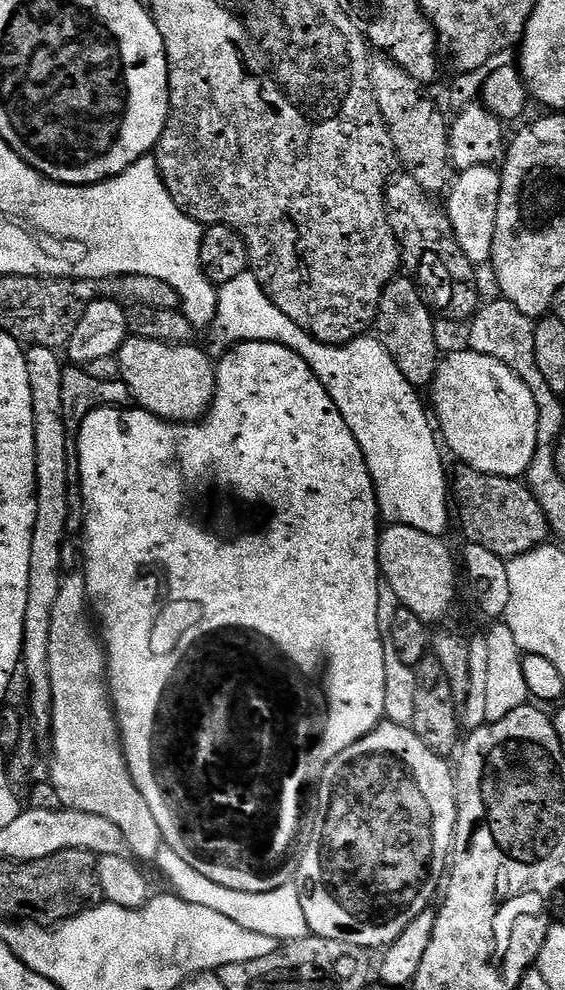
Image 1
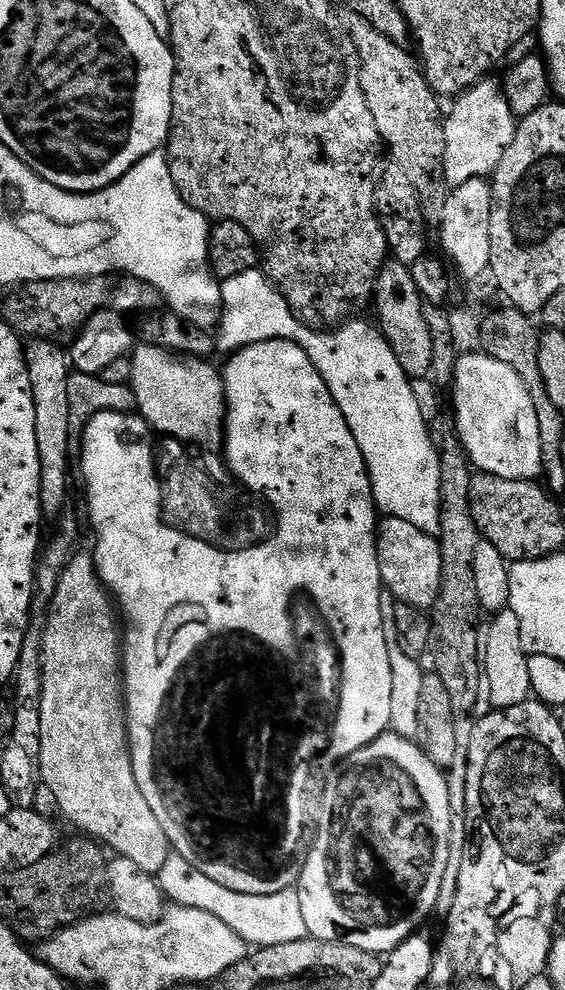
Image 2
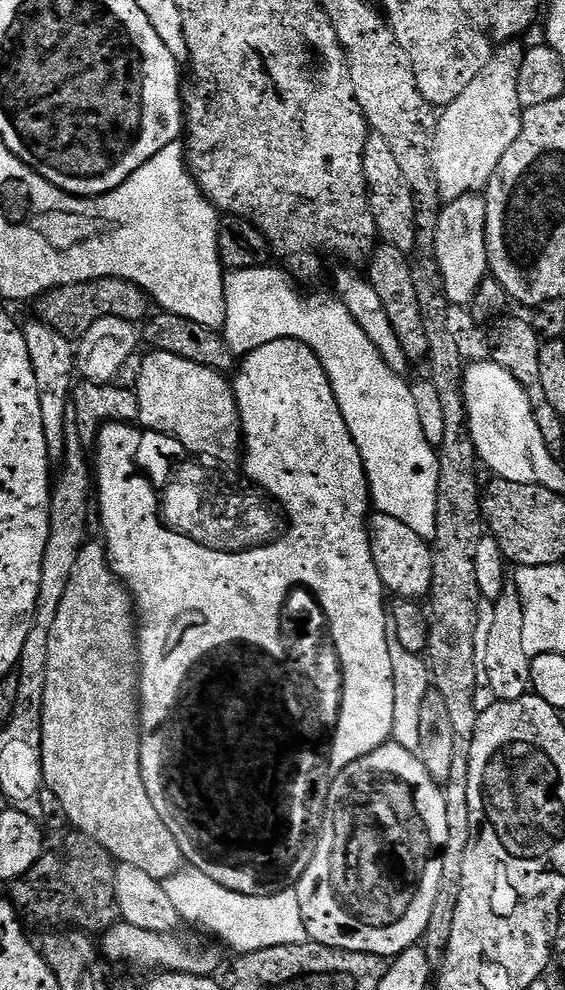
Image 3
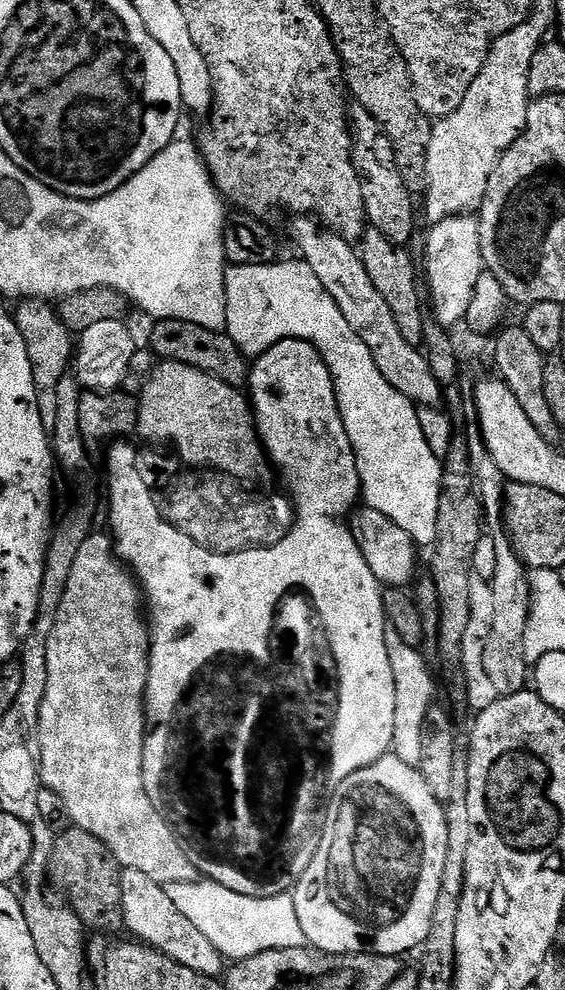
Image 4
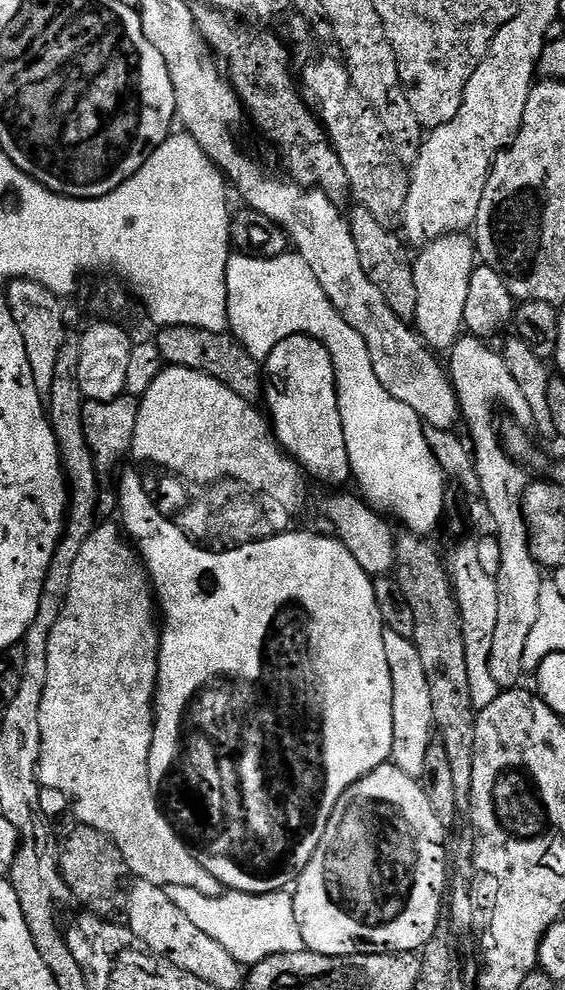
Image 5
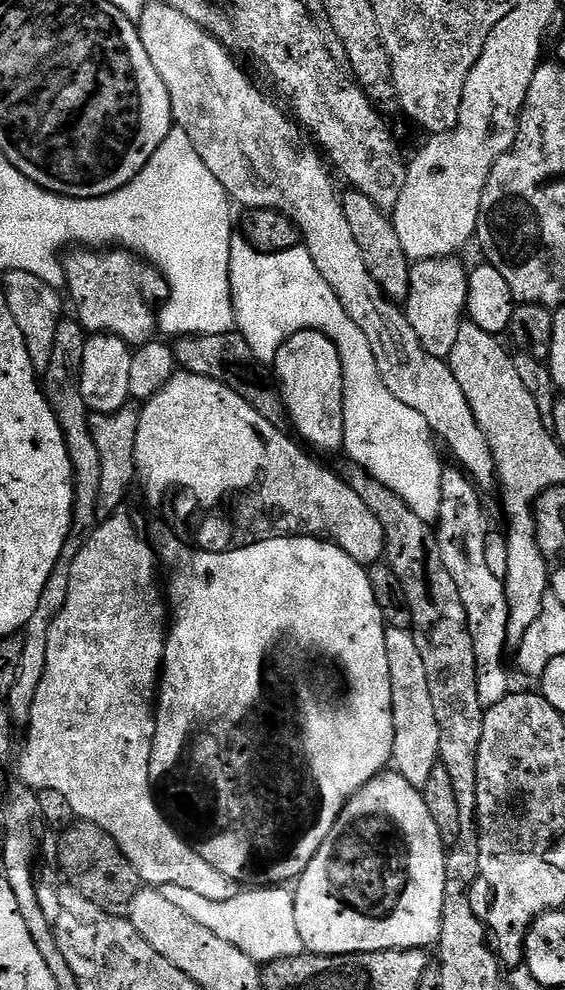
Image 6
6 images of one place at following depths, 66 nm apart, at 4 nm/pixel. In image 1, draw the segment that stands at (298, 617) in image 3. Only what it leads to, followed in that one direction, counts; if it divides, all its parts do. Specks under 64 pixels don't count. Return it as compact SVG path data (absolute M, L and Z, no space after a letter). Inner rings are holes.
M245 340L244 343L227 349L219 357L216 364L216 397L203 420L194 424L173 424L150 414L139 406L96 408L90 414L86 414L86 418L80 423L80 427L75 433L74 456L78 461L80 496L84 499L84 536L88 539L88 545L84 548L82 575L88 587L90 608L98 621L102 642L106 647L108 686L112 693L112 706L116 709L116 722L120 726L120 739L124 746L124 756L128 759L128 769L142 798L146 798L146 806L150 806L150 814L154 814L154 822L158 822L158 830L162 830L165 845L174 849L182 858L186 858L186 862L190 862L190 866L194 866L194 870L198 870L198 874L206 874L206 878L210 878L210 882L218 882L218 886L226 886L230 890L265 892L266 890L278 890L278 886L283 884L293 883L297 879L302 858L305 857L306 850L310 848L319 824L317 820L320 813L319 788L326 766L330 762L334 762L334 758L338 758L338 754L342 754L342 750L346 750L351 744L358 742L366 734L370 734L385 719L386 658L384 657L384 647L386 634L379 626L379 588L382 585L382 577L378 562L378 542L382 531L382 520L380 507L376 501L376 487L370 470L366 466L366 458L358 446L358 438L354 438L350 426L346 426L346 418L342 418L342 414L338 410L334 398L330 398L326 386L322 386L322 382L314 374L314 370L310 370L310 366L297 352L281 344ZM201 481L219 481L225 489L233 488L241 496L238 496L241 501L263 502L270 509L267 527L263 530L253 531L251 534L241 535L244 536L241 540L232 540L236 538L221 538L213 532L208 532L204 527L195 527L194 523L189 523L189 520L184 519L180 513L180 507L186 503L186 494L190 484Z

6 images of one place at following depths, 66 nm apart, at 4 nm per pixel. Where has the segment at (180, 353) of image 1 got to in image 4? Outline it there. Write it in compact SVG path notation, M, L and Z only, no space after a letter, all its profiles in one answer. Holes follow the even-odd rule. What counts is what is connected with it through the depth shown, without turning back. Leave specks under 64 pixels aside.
M169 360L157 363L138 399L140 440L147 442L152 436L160 436L160 446L172 444L171 451L183 463L200 464L205 470L220 464L222 470L248 476L266 459L249 397L202 370Z

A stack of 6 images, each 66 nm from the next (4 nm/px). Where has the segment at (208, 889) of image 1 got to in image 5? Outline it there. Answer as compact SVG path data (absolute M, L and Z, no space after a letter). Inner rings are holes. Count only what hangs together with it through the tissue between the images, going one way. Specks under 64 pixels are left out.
M170 886L166 889L170 902L202 930L219 942L240 964L251 966L274 954L294 954L305 951L298 918L294 918L294 902L287 891L251 896L245 892L225 891L222 896L198 894L190 886Z

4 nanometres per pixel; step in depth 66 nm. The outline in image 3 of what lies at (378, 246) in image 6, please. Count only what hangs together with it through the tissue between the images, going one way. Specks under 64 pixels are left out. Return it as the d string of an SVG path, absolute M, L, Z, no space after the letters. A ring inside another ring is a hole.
M381 243L367 261L366 279L374 286L378 294L378 302L382 302L382 310L386 310L386 318L390 318L390 326L410 362L423 361L428 354L426 346L426 330L422 327L422 310L418 310L418 290L414 290L412 265L409 257L394 246Z

